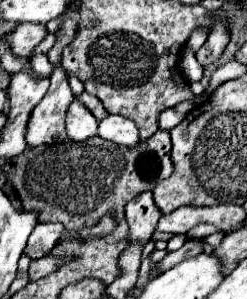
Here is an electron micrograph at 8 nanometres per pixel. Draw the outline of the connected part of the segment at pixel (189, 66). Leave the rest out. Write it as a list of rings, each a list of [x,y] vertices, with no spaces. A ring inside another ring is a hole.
[[[188,48],[183,49],[180,70],[190,83],[199,82],[203,76],[203,67],[198,63],[195,53]]]

